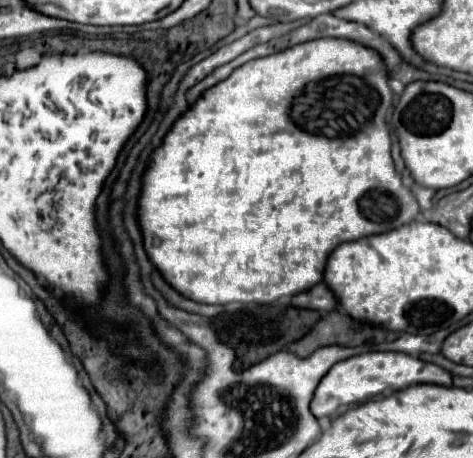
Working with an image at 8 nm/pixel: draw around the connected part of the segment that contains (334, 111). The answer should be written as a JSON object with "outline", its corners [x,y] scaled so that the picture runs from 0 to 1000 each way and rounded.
{"outline":[[[674,83],[632,100],[615,100],[577,122],[556,122],[501,148],[480,175],[442,192],[416,227],[395,240],[349,297],[345,314],[319,345],[302,384],[302,419],[294,437],[294,485],[307,520],[307,546],[319,572],[340,590],[349,611],[387,646],[429,664],[480,659],[543,659],[573,664],[594,646],[624,646],[683,616],[696,555],[725,528],[759,524],[784,511],[810,511],[865,489],[886,472],[886,445],[869,415],[852,406],[848,380],[835,371],[827,345],[827,284],[818,275],[818,245],[831,227],[831,197],[822,192],[818,144],[810,144],[805,201],[805,118],[759,92],[734,83]]]}

